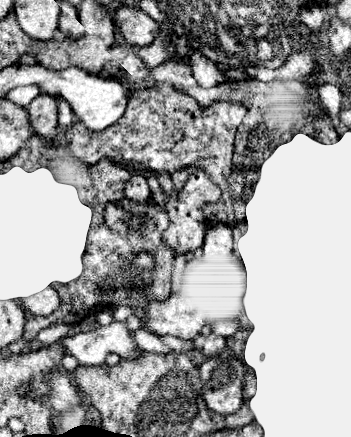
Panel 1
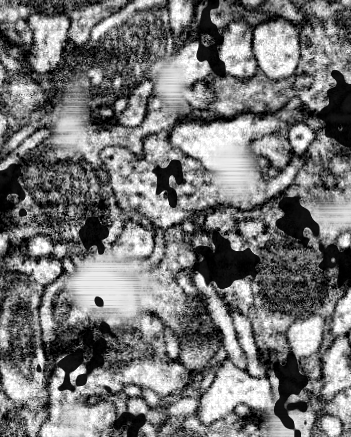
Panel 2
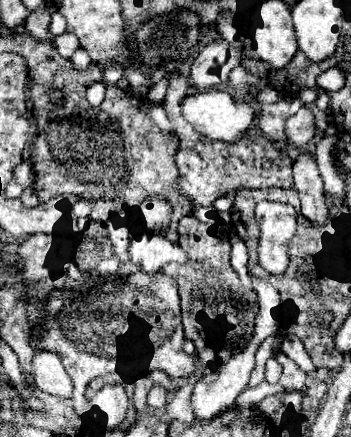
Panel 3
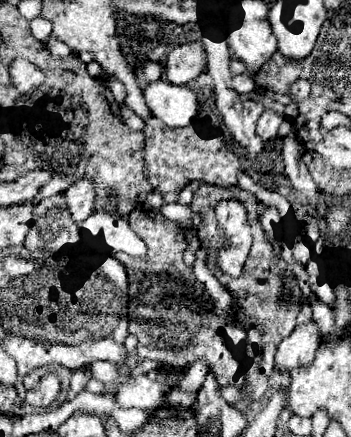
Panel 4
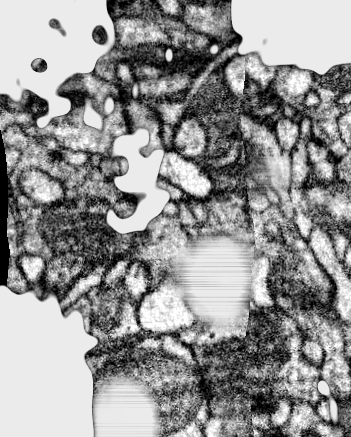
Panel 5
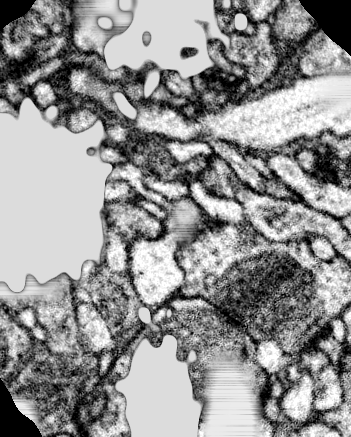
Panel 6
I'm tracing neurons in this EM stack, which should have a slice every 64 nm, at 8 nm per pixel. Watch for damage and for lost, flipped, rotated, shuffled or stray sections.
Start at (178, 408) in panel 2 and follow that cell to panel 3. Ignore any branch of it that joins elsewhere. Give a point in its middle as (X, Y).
(178, 410)

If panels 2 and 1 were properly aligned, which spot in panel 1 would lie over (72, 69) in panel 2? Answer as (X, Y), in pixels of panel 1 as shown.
(263, 24)

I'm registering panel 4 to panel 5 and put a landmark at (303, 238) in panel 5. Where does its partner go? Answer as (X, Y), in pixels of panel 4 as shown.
(256, 222)

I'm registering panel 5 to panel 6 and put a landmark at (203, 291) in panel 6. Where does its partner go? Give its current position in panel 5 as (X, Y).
(193, 342)

